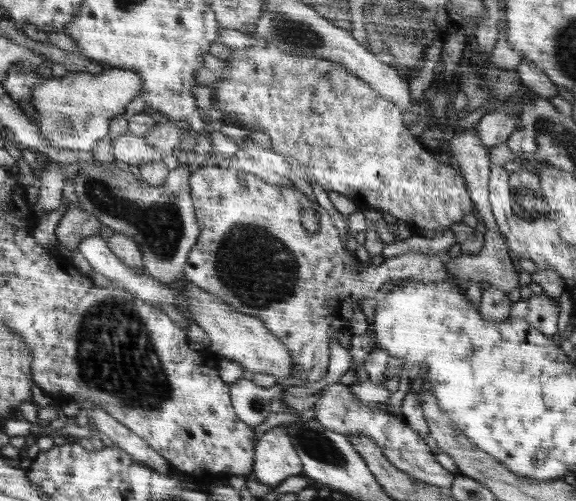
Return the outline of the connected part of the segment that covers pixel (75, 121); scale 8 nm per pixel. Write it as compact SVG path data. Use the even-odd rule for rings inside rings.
M113 67L105 72L71 72L64 77L43 79L33 86L31 105L35 107L35 123L42 139L55 148L91 153L99 140L108 135L110 120L124 114L129 103L141 97L141 75L133 70Z

